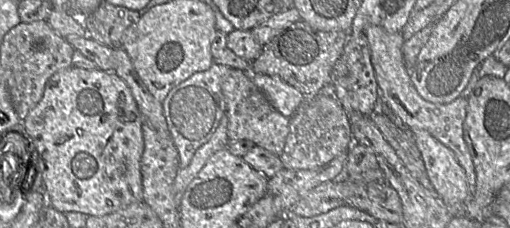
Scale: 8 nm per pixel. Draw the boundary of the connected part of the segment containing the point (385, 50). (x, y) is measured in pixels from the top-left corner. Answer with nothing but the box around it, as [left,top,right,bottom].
[365,25,476,195]

